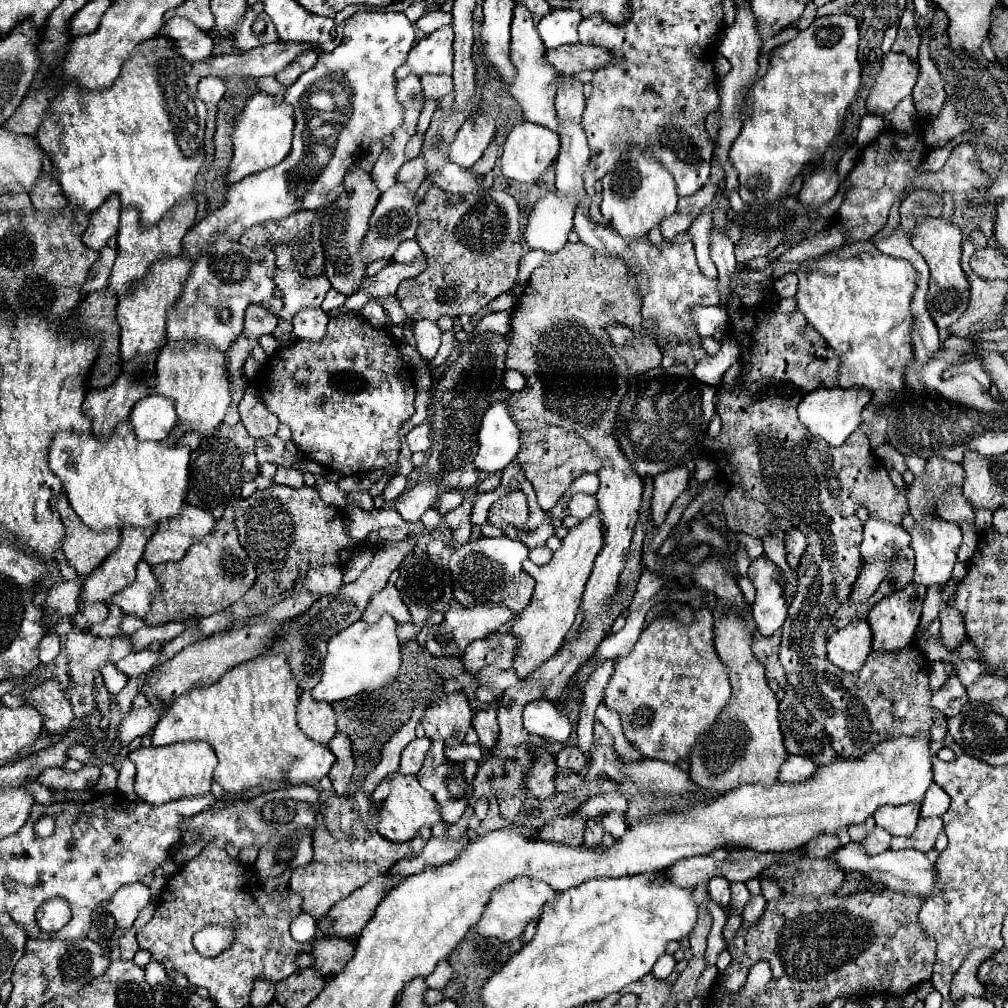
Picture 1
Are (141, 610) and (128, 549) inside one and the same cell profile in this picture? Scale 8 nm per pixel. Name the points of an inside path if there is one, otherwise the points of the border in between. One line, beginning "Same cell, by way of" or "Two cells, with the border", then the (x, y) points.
Two cells, with the border (107, 604), (108, 601), (116, 593), (121, 592), (121, 590), (124, 590), (127, 586), (133, 584), (136, 578), (137, 564), (142, 559)

